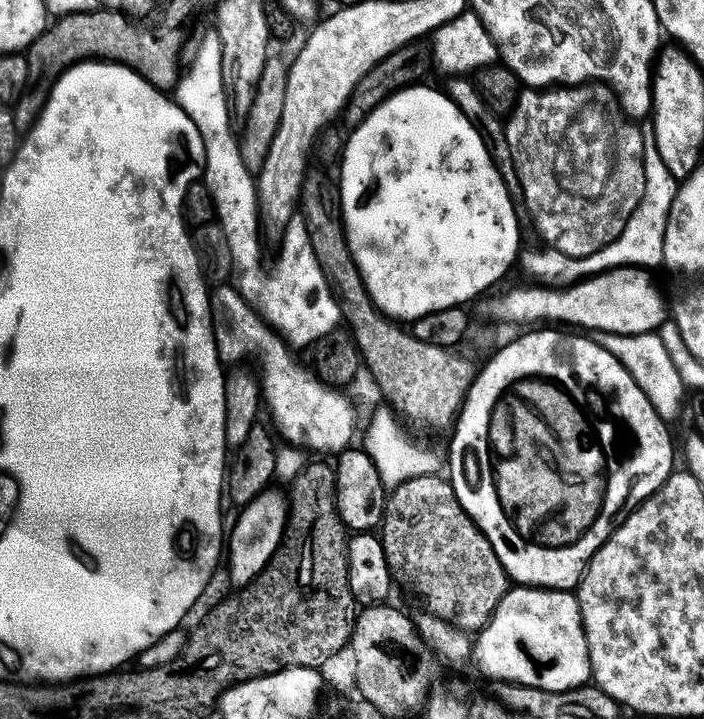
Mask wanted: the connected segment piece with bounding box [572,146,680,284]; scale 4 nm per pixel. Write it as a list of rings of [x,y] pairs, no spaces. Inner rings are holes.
[[[654,146],[645,149],[645,168],[647,170],[647,188],[638,210],[634,212],[623,234],[610,246],[598,254],[576,259],[572,264],[572,284],[582,279],[625,267],[635,267],[643,270],[653,270],[661,267],[665,258],[665,238],[673,204],[679,192],[680,182],[669,172],[662,161],[662,156]]]

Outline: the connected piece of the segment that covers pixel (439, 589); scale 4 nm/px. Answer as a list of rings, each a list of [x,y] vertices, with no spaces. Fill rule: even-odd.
[[[443,475],[419,476],[387,497],[382,539],[389,561],[401,556],[416,567],[420,588],[442,620],[479,633],[510,591],[510,577],[486,534],[466,514],[458,494]]]

